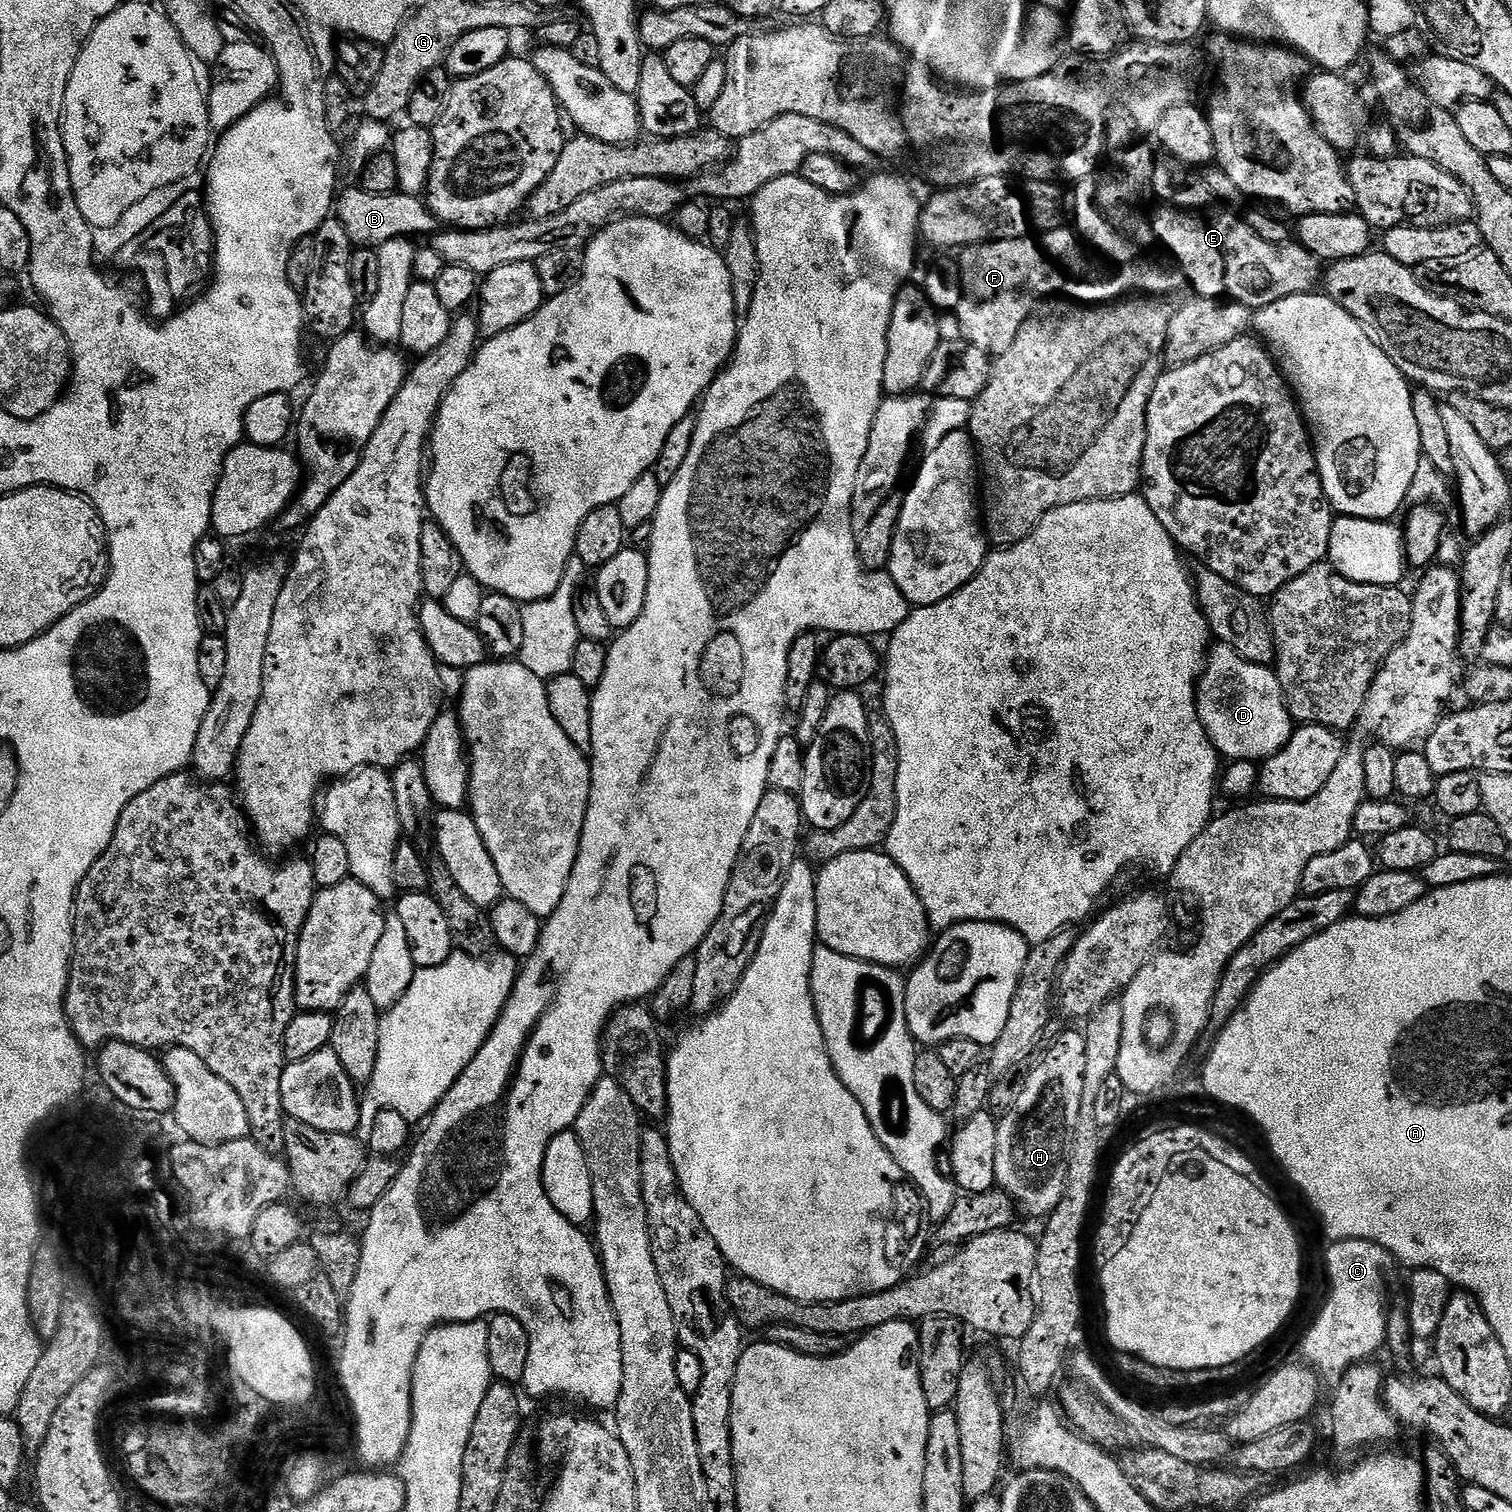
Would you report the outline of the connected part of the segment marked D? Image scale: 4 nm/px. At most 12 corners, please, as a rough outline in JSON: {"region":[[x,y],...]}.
{"region":[[1217,643],[1198,718],[1232,762],[1269,760],[1292,715],[1275,671]]}

